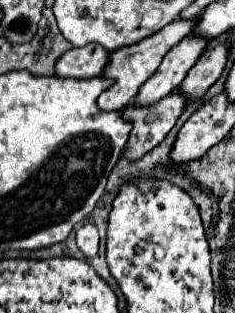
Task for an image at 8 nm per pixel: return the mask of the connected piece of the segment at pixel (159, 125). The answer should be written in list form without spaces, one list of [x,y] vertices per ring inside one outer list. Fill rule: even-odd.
[[[178,90],[150,106],[128,104],[124,108],[124,118],[128,118],[134,128],[130,132],[128,150],[124,152],[124,156],[136,160],[142,158],[144,152],[158,146],[176,124],[178,116],[184,110],[184,104],[186,98]]]

